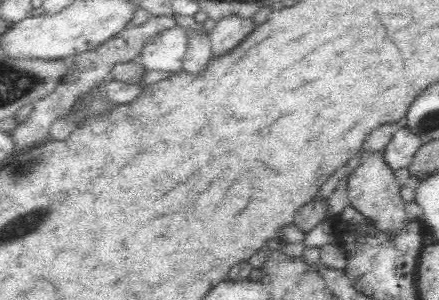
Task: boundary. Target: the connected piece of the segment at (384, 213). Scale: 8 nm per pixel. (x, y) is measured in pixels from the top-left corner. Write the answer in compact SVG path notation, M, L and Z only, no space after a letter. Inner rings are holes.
M365 149L355 170L348 175L349 202L363 213L363 216L374 221L374 225L392 232L403 224L405 214L405 201L400 196L399 184L395 179L395 170L387 165L385 150Z

